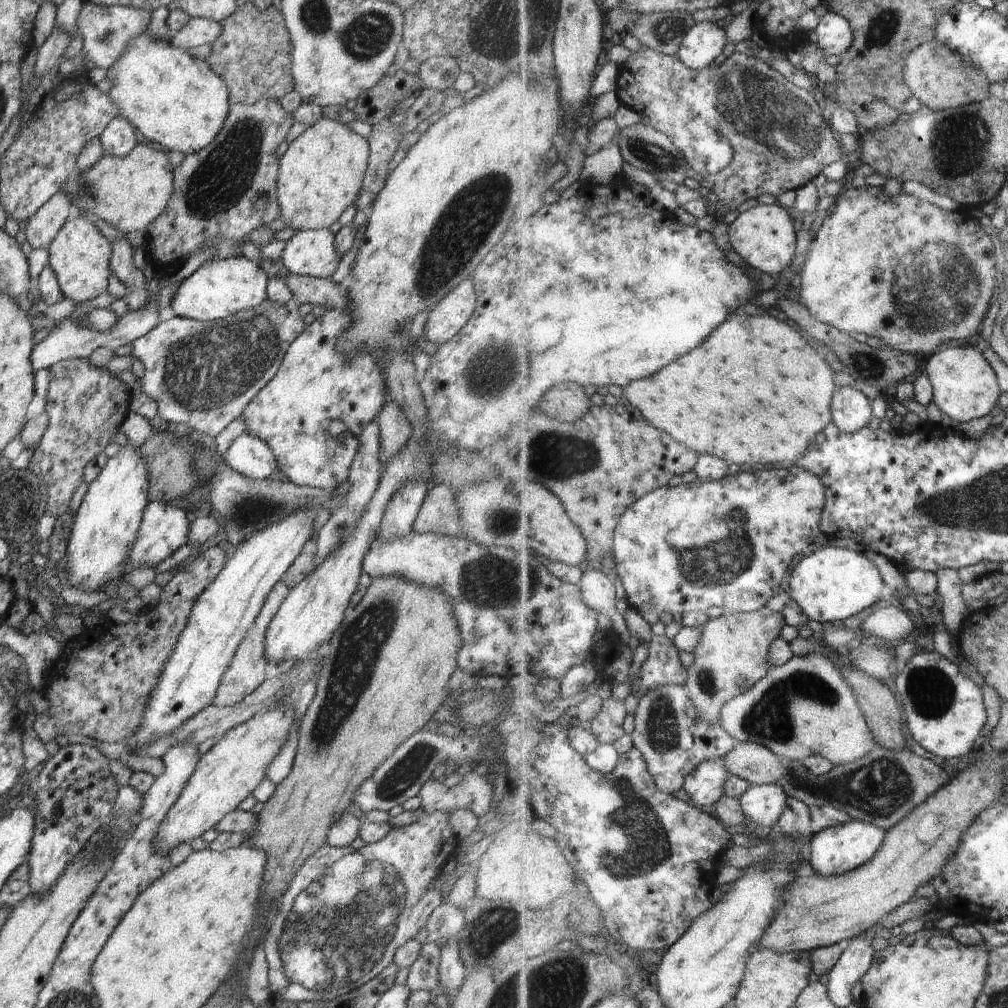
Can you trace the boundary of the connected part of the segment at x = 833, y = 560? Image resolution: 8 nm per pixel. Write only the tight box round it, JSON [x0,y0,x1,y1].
[790,547,888,624]

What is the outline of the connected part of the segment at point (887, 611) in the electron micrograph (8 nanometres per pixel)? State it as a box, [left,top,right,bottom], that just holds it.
[861,604,916,641]

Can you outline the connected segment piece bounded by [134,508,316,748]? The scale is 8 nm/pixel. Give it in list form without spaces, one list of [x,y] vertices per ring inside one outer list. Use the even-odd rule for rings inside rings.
[[[296,510],[294,514],[270,524],[244,538],[235,546],[234,554],[227,558],[226,566],[220,570],[216,580],[200,594],[192,606],[188,626],[180,634],[170,660],[166,662],[158,686],[152,690],[140,728],[134,732],[134,748],[146,746],[172,734],[194,714],[213,704],[222,676],[230,666],[235,652],[244,640],[246,632],[254,626],[254,620],[262,610],[264,602],[274,584],[302,552],[314,532],[316,511]]]

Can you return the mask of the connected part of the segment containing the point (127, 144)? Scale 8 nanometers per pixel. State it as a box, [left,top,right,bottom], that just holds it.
[99,117,139,158]

